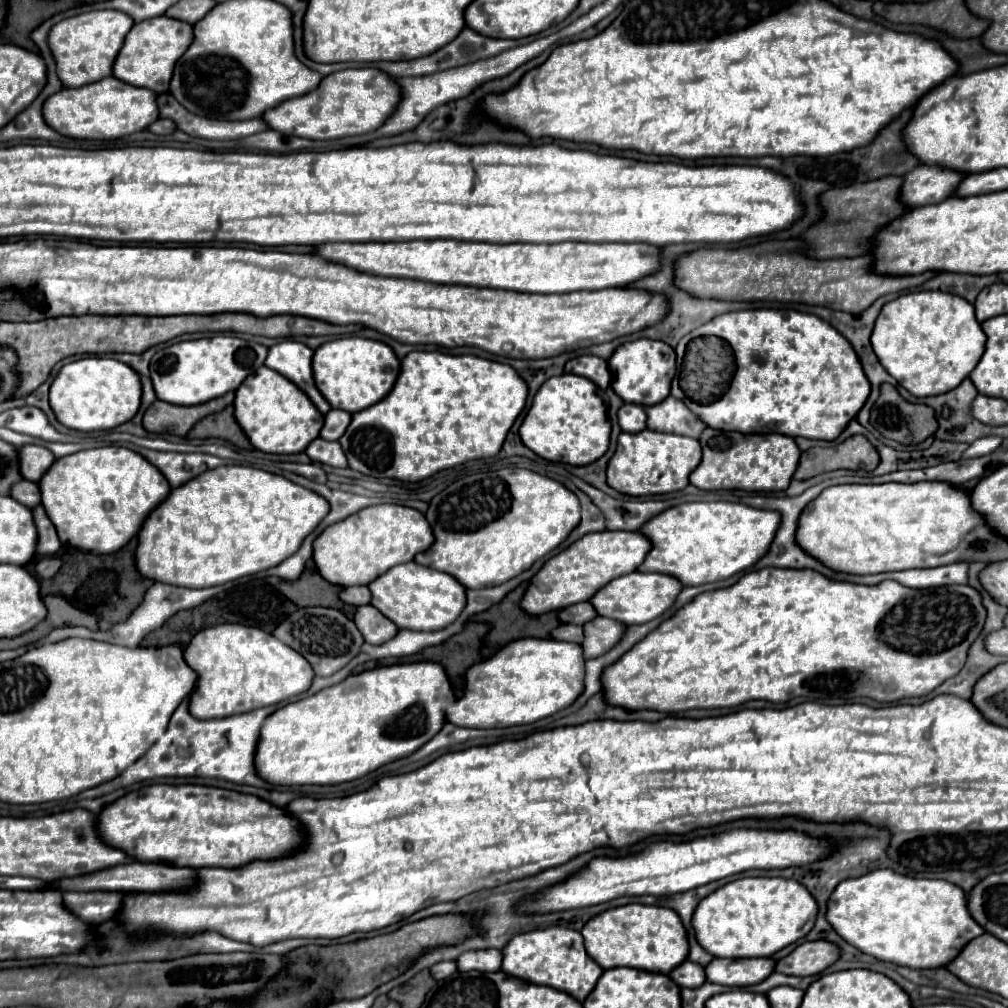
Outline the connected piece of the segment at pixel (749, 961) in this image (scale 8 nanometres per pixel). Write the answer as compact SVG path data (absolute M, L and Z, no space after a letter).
M715 958L707 968L707 982L725 986L753 986L763 982L775 970L773 958Z

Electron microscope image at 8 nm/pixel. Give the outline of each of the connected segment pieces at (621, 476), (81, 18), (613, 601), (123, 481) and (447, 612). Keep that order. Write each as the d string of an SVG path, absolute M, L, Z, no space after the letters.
M643 430L637 434L623 432L617 450L607 466L607 484L627 496L659 496L683 490L689 484L689 474L701 462L701 444L689 436L661 434Z
M91 10L57 22L47 34L47 44L57 64L57 76L61 84L65 88L81 88L111 76L115 56L119 54L131 26L133 20L117 10Z
M631 572L631 574L619 576L617 580L611 580L609 584L605 584L597 594L593 594L589 604L595 608L597 616L617 620L617 622L621 622L625 626L645 624L645 622L661 616L667 608L671 608L677 594L681 592L681 588L683 588L681 582L677 582L677 578L667 576L667 574Z
M103 446L81 450L55 460L47 474L43 474L39 480L39 490L41 504L45 506L45 512L63 544L93 554L113 554L137 534L141 522L155 506L165 500L165 496L171 492L171 486L165 482L165 478L161 478L161 472L155 466L149 466L149 462L145 462L145 458L141 458L137 452L121 446Z
M415 562L393 566L393 570L387 570L373 580L369 590L371 606L375 606L393 624L407 630L441 630L441 626L449 626L465 608L465 588L457 584L455 578Z

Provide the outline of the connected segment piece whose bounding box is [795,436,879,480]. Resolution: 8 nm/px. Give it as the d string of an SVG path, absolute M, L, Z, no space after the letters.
M851 436L835 448L811 448L801 454L797 480L809 480L829 470L875 470L879 464L879 452L865 436Z

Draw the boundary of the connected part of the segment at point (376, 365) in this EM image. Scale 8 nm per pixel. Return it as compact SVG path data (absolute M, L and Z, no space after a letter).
M357 336L325 342L315 350L313 356L313 374L317 388L333 408L341 408L351 414L383 400L391 392L399 370L401 362L391 346L379 340Z

